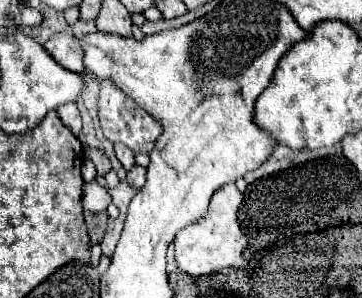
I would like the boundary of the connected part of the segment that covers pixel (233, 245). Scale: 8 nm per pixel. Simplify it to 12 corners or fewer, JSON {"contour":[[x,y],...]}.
{"contour":[[231,183],[177,233],[177,267],[193,277],[239,267],[249,245]]}

